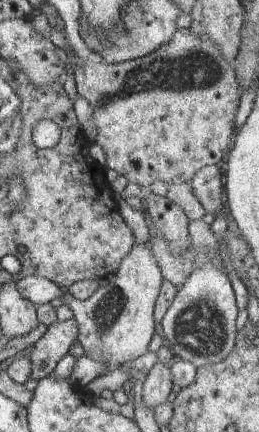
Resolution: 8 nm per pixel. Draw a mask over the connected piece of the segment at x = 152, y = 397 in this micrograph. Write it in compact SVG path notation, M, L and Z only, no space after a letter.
M175 359L170 360L169 365L157 361L153 370L146 376L143 384L143 400L151 409L165 402L173 389L170 366L174 361Z

